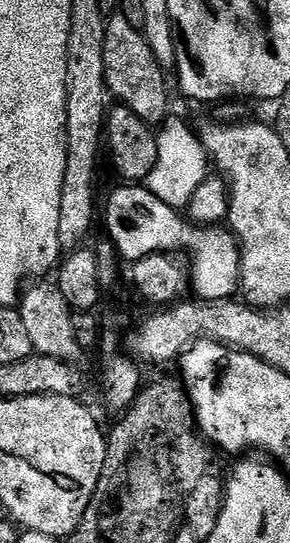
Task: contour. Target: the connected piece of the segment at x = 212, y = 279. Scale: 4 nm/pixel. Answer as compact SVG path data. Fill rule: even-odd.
M125 183L103 201L108 240L126 262L138 261L152 253L184 254L191 266L191 289L200 300L227 301L238 292L241 280L241 246L225 227L195 225L181 217L176 208L163 203L144 184Z

